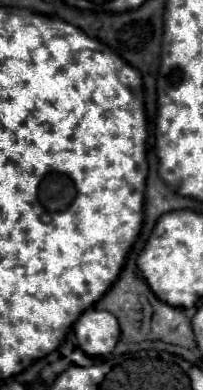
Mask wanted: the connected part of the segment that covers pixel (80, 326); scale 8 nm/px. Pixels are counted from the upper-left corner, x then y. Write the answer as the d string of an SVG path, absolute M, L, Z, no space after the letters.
M87 309L75 323L75 335L79 347L87 355L99 357L115 349L121 331L117 319L109 311Z

